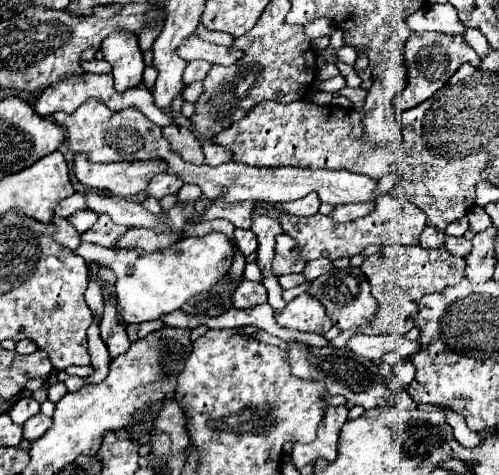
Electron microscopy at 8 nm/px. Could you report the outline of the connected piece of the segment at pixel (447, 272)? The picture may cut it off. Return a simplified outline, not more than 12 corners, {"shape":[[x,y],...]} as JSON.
{"shape":[[384,246],[362,270],[378,300],[368,326],[352,334],[404,336],[420,298],[464,278],[448,250]]}

